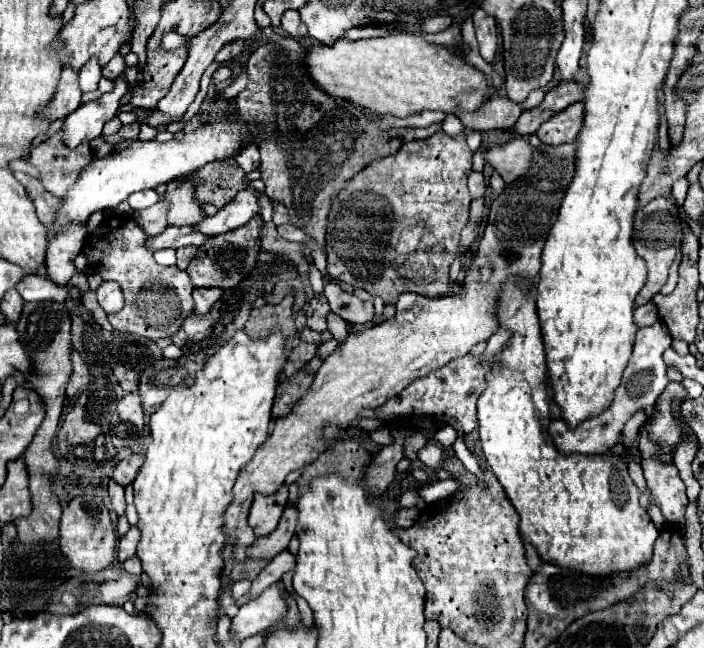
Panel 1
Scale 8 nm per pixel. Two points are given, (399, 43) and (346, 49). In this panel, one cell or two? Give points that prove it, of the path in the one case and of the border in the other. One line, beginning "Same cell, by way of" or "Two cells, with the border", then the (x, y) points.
Same cell, by way of (365, 47)

